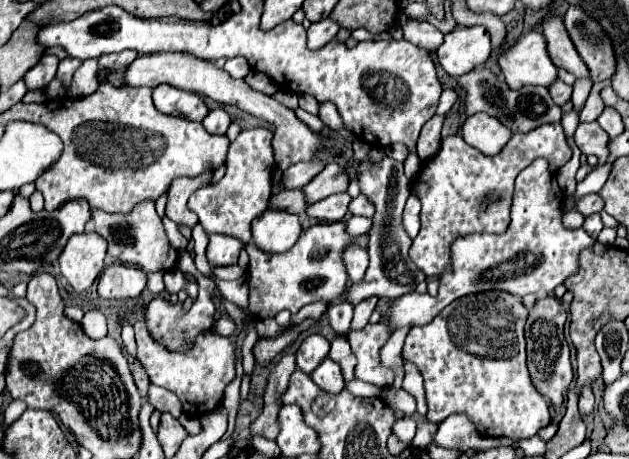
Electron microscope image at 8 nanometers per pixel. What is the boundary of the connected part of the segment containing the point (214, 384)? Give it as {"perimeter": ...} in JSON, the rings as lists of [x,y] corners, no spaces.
{"perimeter":[[[136,321],[134,331],[138,343],[138,361],[144,365],[150,381],[172,391],[180,399],[184,413],[198,415],[198,411],[214,411],[222,403],[224,387],[236,376],[234,347],[228,337],[222,337],[210,329],[198,335],[190,351],[174,353],[150,337],[144,321]]]}

